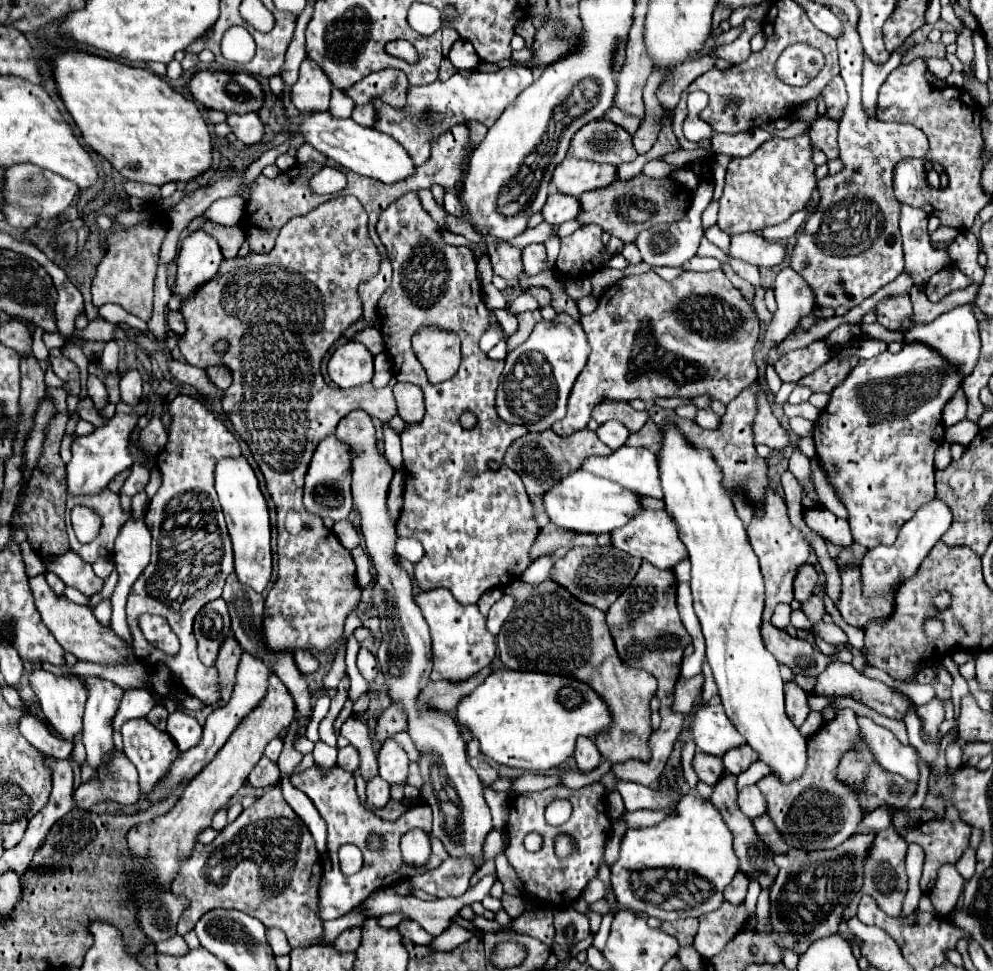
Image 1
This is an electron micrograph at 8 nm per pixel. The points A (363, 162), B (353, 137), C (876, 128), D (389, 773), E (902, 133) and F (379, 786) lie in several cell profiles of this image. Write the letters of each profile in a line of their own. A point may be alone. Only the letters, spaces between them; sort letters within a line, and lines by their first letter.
A B
C E
D
F

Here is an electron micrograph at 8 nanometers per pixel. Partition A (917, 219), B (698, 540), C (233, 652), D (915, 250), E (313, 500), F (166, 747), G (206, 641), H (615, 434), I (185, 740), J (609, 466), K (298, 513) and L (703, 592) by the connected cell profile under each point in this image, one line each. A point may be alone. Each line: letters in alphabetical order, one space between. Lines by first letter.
A D
B L
C
E
F
G
H
I
J
K

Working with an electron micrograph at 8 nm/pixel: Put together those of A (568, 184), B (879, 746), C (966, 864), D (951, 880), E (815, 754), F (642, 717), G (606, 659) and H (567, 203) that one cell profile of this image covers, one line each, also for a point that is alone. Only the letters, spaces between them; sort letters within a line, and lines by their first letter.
A
B
C
D
E
F G
H

